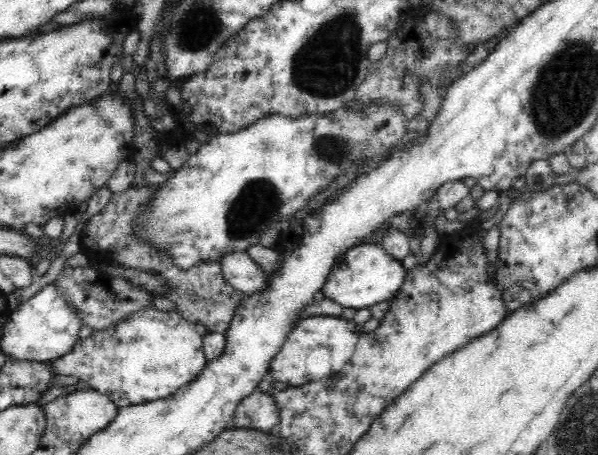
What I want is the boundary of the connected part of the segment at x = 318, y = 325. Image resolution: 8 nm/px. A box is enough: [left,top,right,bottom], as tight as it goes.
[269,315,361,387]

